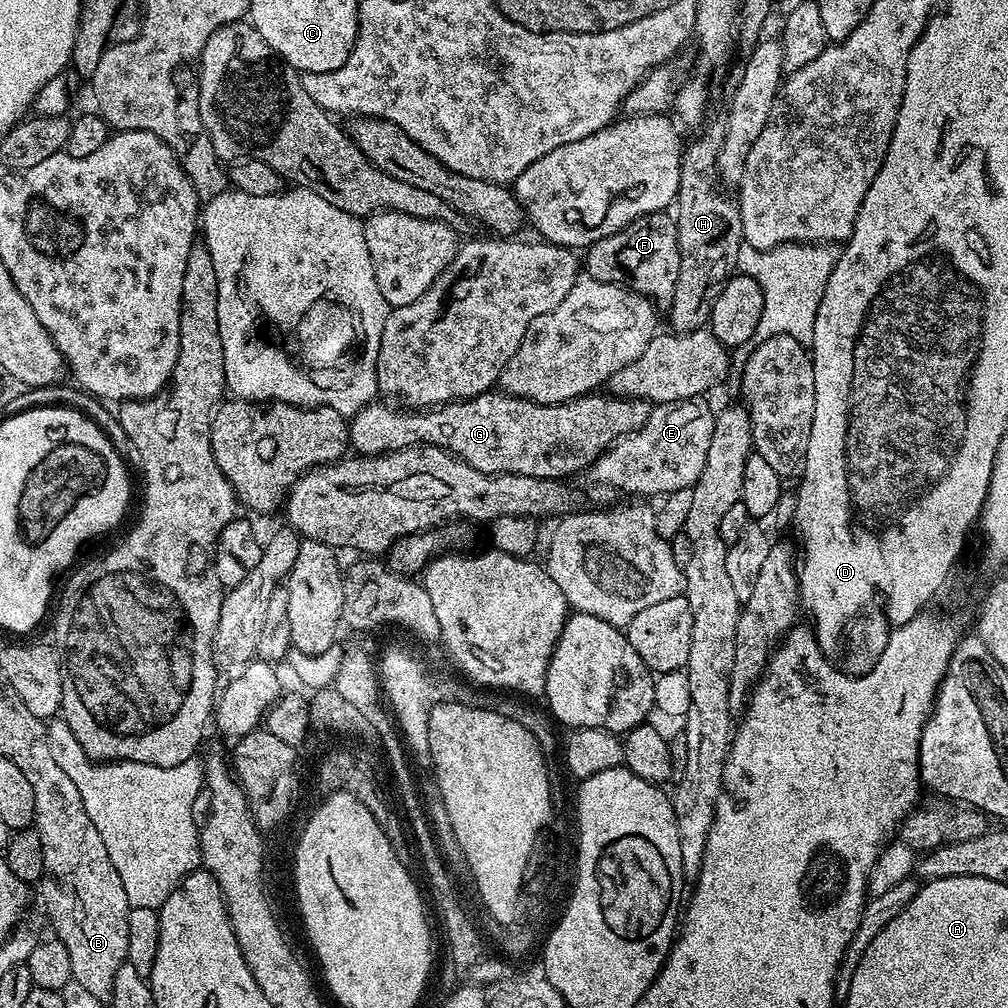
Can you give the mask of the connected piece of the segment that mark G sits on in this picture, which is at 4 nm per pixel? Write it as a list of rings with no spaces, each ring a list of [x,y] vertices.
[[[489,390],[472,396],[468,400],[453,400],[450,404],[442,404],[439,408],[426,408],[423,410],[409,410],[404,406],[397,406],[392,402],[384,402],[388,404],[380,404],[381,402],[373,402],[367,404],[362,410],[358,410],[355,416],[351,417],[348,425],[348,438],[351,447],[362,456],[383,456],[385,452],[397,452],[403,448],[409,448],[415,444],[429,444],[430,446],[438,446],[439,448],[447,448],[453,456],[459,456],[470,466],[474,466],[474,470],[482,470],[486,474],[522,474],[530,478],[542,478],[543,480],[564,480],[572,478],[575,472],[583,473],[592,467],[592,463],[599,458],[601,454],[608,451],[608,447],[614,443],[620,436],[624,436],[628,432],[638,430],[646,422],[646,418],[650,418],[653,410],[653,403],[650,400],[637,400],[635,398],[625,398],[615,394],[607,394],[608,396],[600,396],[601,394],[589,394],[587,396],[579,396],[573,400],[567,400],[561,404],[539,404],[533,400],[523,400],[521,396],[510,396],[503,390]]]

